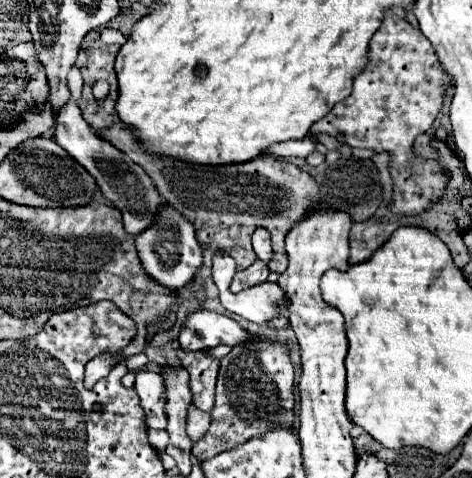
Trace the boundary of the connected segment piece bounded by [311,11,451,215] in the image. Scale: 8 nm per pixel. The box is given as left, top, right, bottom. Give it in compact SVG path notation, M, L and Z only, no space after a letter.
M393 11L385 13L385 19L371 39L371 61L363 75L353 81L353 93L337 103L321 121L313 123L311 133L345 133L345 143L351 147L367 147L375 151L391 153L391 177L395 181L395 195L391 211L397 215L421 213L443 193L449 175L437 161L421 161L411 153L417 135L425 133L443 103L445 87L451 85L449 75L441 69L437 55L417 29Z

